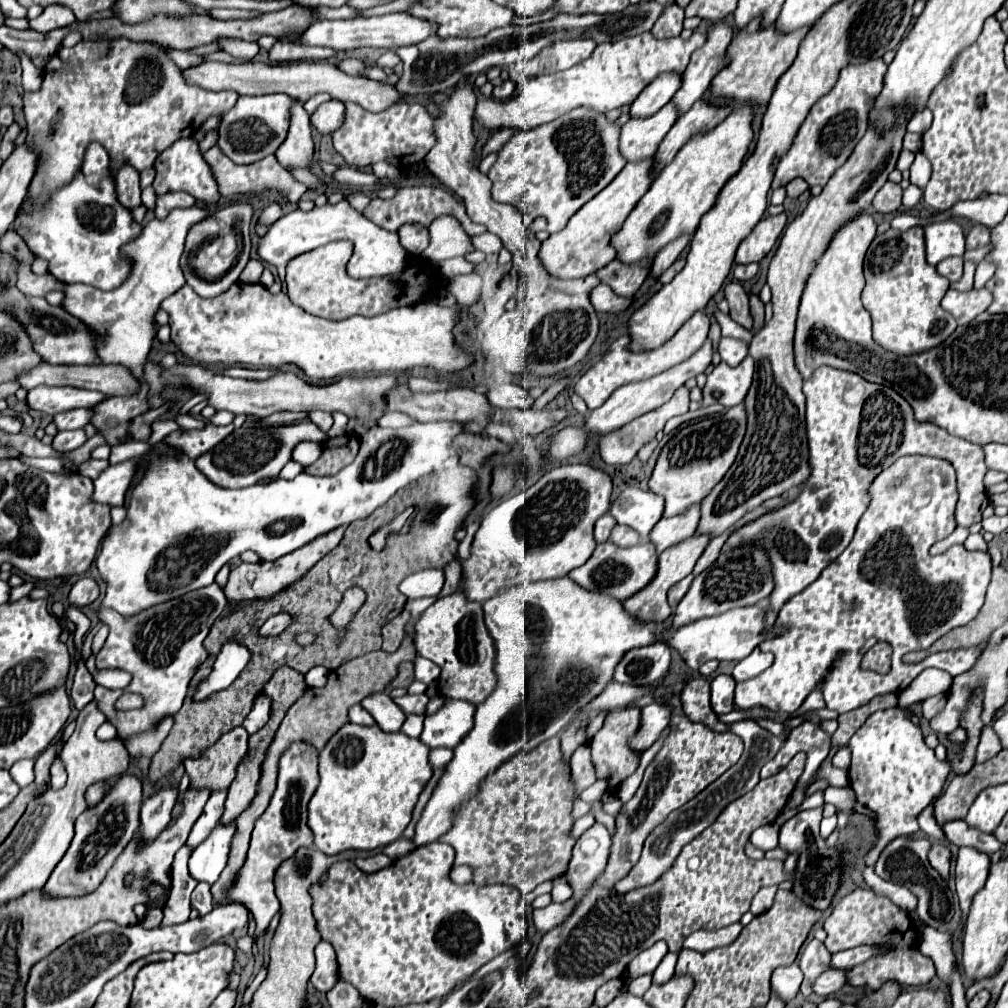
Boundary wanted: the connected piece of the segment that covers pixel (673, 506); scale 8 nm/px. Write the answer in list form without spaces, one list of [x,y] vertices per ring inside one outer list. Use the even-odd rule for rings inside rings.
[[[740,403],[736,407],[730,407],[726,413],[698,419],[694,421],[694,425],[686,425],[670,435],[670,441],[664,445],[650,477],[650,491],[666,499],[664,517],[684,513],[690,505],[700,503],[714,489],[714,485],[726,475],[726,471],[734,463],[744,433],[746,409],[744,403]]]

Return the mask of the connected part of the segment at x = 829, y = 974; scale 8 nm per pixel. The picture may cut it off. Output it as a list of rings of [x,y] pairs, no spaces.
[[[828,969],[824,971],[812,985],[812,991],[816,995],[822,995],[822,997],[828,997],[832,995],[834,991],[838,991],[840,987],[846,985],[846,971],[838,971],[838,969]]]

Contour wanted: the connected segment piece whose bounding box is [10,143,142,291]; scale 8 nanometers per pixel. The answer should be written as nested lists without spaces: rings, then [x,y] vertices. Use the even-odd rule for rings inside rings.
[[[90,143],[84,153],[84,161],[74,179],[58,187],[46,201],[44,209],[20,209],[10,225],[18,233],[28,249],[48,261],[48,273],[62,283],[84,283],[110,291],[118,287],[130,273],[130,263],[118,255],[120,245],[132,241],[140,231],[130,211],[120,205],[116,197],[114,175],[110,173],[110,155],[100,143]],[[88,179],[100,179],[96,185]]]

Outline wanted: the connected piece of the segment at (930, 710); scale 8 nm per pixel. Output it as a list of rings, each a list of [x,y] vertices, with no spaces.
[[[944,693],[924,700],[922,704],[923,717],[931,720],[938,711],[944,709],[944,705],[946,705],[946,695]]]

